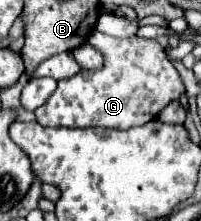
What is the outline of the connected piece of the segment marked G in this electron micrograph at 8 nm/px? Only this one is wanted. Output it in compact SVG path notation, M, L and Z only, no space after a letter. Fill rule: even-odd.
M93 31L88 42L105 57L103 69L79 71L69 79L61 79L57 91L47 99L47 103L35 109L39 125L111 127L125 131L157 119L165 105L185 93L185 85L177 69L155 39L120 39Z

